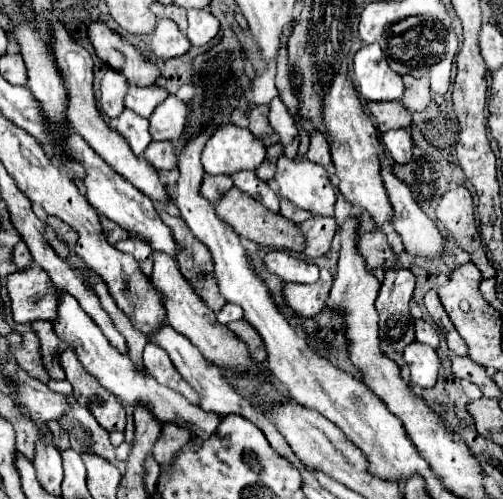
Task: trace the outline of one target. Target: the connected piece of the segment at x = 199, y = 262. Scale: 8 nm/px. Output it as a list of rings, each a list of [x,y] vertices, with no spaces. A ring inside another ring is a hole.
[[[159,209],[161,219],[171,227],[175,241],[181,247],[181,253],[177,257],[181,273],[191,281],[195,291],[203,297],[203,301],[213,309],[219,311],[227,301],[219,293],[217,281],[213,277],[213,261],[207,247],[193,237],[193,233],[187,229],[185,221],[181,217],[169,215],[165,209]]]

